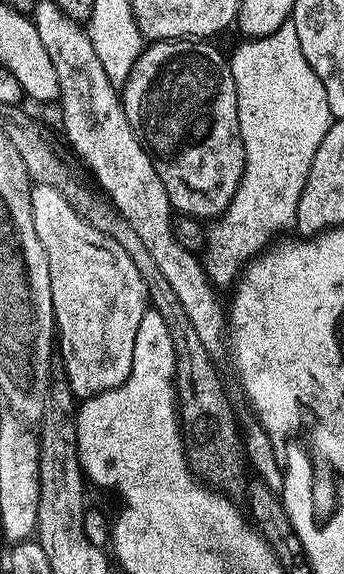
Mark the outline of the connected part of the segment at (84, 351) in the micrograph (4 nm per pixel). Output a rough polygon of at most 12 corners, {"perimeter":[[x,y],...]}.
{"perimeter":[[35,185],[57,353],[76,398],[131,373],[145,282]]}

